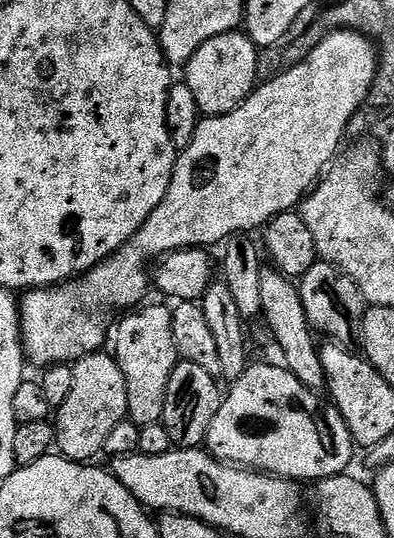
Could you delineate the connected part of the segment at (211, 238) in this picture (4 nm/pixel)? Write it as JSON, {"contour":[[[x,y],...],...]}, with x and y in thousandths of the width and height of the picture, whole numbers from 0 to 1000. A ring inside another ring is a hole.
{"contour":[[[858,54],[820,71],[805,87],[794,87],[792,99],[774,112],[721,126],[718,134],[670,149],[678,151],[670,158],[665,152],[640,165],[632,178],[591,206],[558,217],[515,217],[480,273],[462,277],[444,294],[444,316],[419,370],[409,370],[398,392],[388,392],[388,400],[368,407],[368,414],[332,439],[330,448],[315,452],[284,478],[266,480],[198,519],[56,546],[58,559],[53,552],[46,569],[48,617],[61,658],[76,669],[81,664],[99,682],[117,682],[188,675],[228,656],[254,654],[269,643],[261,639],[269,634],[274,639],[277,634],[282,587],[299,574],[332,578],[365,565],[363,550],[371,548],[373,535],[381,539],[388,530],[378,513],[378,494],[386,489],[454,463],[503,463],[546,454],[553,457],[574,450],[579,441],[627,437],[647,429],[637,426],[665,428],[703,400],[741,394],[822,327],[832,309],[853,297],[850,283],[858,281],[860,268],[876,262],[881,232],[926,193],[959,125],[957,84],[939,67],[898,54]],[[881,84],[914,84],[921,130],[909,136],[891,128],[868,143],[850,126],[886,119],[901,106],[898,95]]]}

